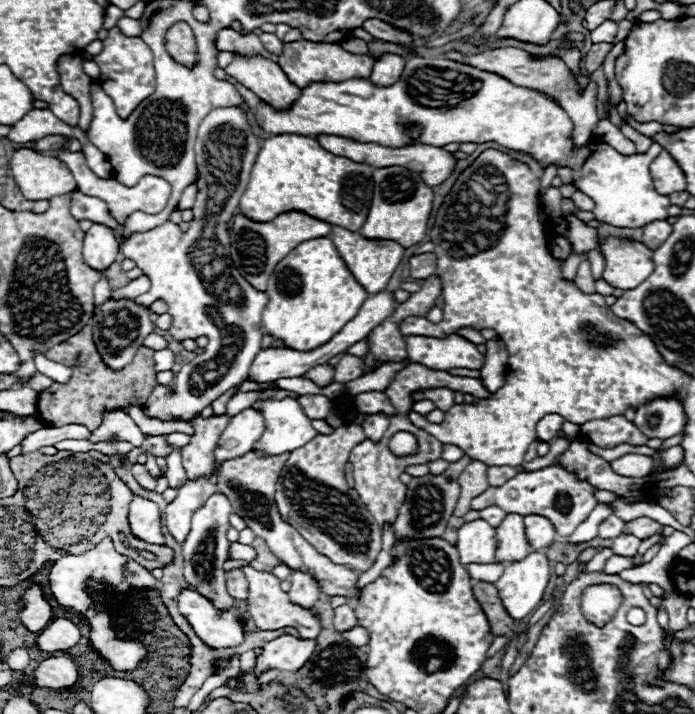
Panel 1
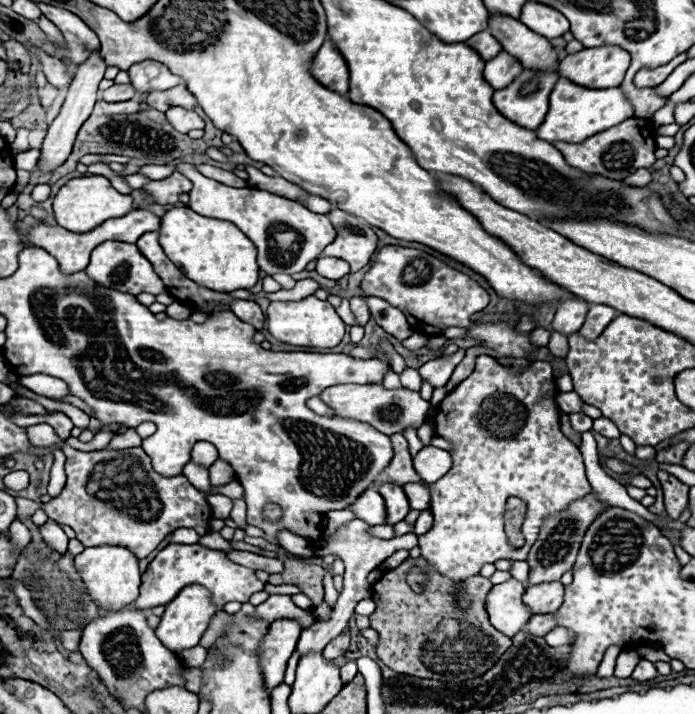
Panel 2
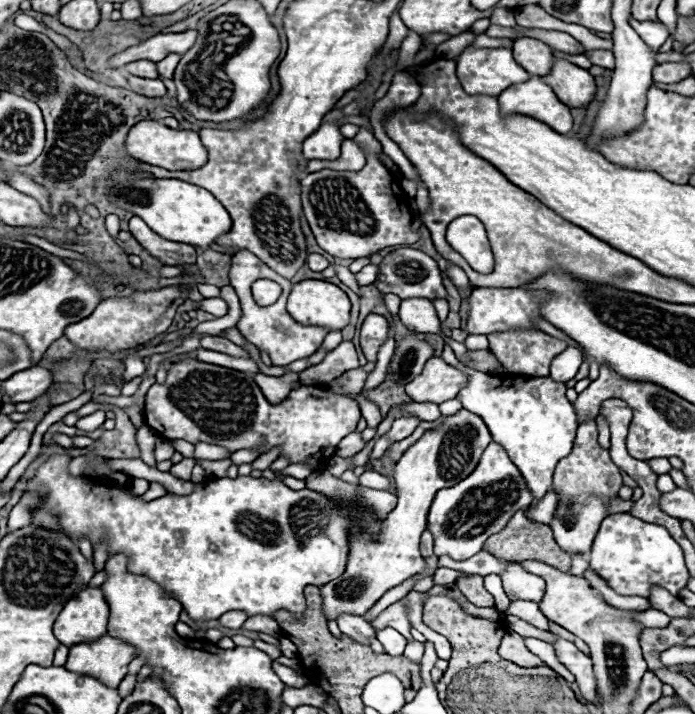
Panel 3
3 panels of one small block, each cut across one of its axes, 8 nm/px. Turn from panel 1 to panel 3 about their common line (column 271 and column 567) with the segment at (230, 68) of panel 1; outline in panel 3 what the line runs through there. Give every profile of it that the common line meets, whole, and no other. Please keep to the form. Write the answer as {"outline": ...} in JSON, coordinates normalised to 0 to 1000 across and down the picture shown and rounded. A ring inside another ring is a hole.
{"outline":[[[797,81],[794,98],[786,106],[777,106],[777,112],[788,115],[800,134],[814,143],[820,151],[837,151],[846,148],[855,129],[858,118],[855,109],[846,104],[846,98],[812,84],[812,81]]]}

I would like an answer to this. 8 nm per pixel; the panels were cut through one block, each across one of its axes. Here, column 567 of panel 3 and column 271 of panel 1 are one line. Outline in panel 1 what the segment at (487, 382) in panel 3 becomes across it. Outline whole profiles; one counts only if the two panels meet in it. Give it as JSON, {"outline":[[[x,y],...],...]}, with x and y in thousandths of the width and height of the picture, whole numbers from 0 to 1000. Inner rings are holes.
{"outline":[[[423,557],[406,560],[371,560],[363,566],[380,583],[380,608],[363,625],[377,639],[420,633],[446,619],[458,605],[449,599],[435,569]]]}

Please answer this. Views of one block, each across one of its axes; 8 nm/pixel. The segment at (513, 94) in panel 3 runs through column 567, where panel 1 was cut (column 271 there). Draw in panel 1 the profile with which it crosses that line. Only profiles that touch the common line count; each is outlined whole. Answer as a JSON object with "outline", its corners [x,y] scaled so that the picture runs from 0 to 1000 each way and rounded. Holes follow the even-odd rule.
{"outline":[[[596,78],[584,81],[581,101],[564,120],[538,120],[529,109],[449,115],[435,123],[432,134],[414,154],[391,151],[342,115],[340,126],[365,160],[368,174],[386,188],[478,188],[512,199],[581,204],[584,199],[576,199],[576,185],[584,182],[584,174],[604,174],[610,185],[601,196],[622,204],[642,204],[647,199],[714,199],[725,207],[763,216],[777,235],[788,235],[791,230],[820,235],[826,244],[826,261],[858,283],[852,297],[863,311],[889,319],[921,319],[944,305],[961,305],[964,280],[961,275],[944,272],[935,246],[935,227],[953,210],[947,202],[938,202],[929,216],[909,218],[898,218],[863,196],[826,207],[823,168],[806,146],[771,126],[742,120],[717,104],[673,90],[642,81]],[[630,126],[642,126],[642,134],[633,137]]]}

